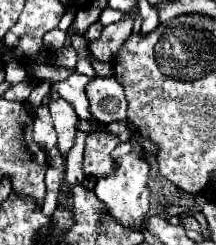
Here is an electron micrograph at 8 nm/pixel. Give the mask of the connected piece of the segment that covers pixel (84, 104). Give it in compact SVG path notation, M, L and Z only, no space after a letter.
M76 72L76 74L70 76L68 80L52 84L52 88L54 88L64 100L68 100L68 102L74 106L76 114L78 114L82 120L94 120L94 118L90 116L90 112L88 112L88 98L86 98L86 92L84 92L84 88L86 88L88 82L90 82L88 76L80 76L80 74Z

